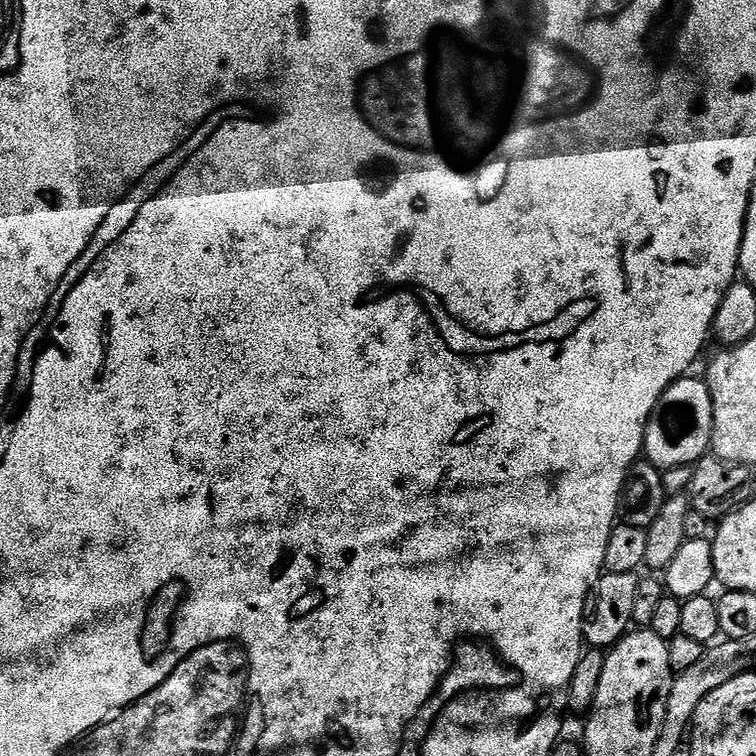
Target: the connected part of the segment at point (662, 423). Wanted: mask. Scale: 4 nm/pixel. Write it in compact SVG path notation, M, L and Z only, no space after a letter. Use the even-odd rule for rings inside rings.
M689 374L674 381L662 394L662 398L658 398L658 406L648 420L644 435L643 455L646 457L647 463L654 465L655 468L667 470L678 466L692 466L696 461L709 455L714 430L714 402L708 389L707 379L695 380L694 377L695 375Z

